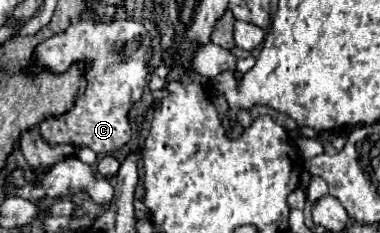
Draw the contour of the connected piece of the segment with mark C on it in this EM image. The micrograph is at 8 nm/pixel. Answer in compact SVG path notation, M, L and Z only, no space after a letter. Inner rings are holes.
M92 19L74 21L64 33L54 35L40 43L34 51L34 71L50 69L56 73L66 71L74 61L90 59L92 67L86 71L88 87L70 111L60 117L44 119L38 129L48 143L76 143L90 147L96 155L106 155L120 149L130 141L128 111L142 97L146 77L150 73L148 61L152 57L150 33L140 21L124 19L112 23L96 23ZM124 51L124 55L122 55Z

